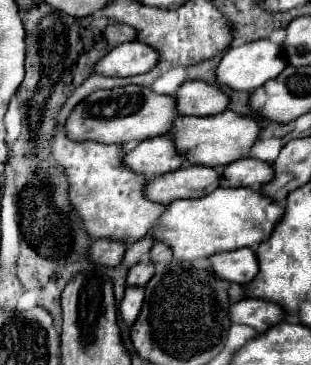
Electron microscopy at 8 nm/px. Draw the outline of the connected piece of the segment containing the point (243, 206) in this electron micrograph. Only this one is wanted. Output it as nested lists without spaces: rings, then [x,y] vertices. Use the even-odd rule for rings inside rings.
[[[217,187],[205,197],[179,199],[169,203],[165,213],[153,225],[151,235],[155,241],[167,243],[177,261],[191,261],[195,257],[209,257],[219,251],[255,247],[271,235],[273,227],[281,217],[283,209],[275,201],[265,199],[255,189]]]

